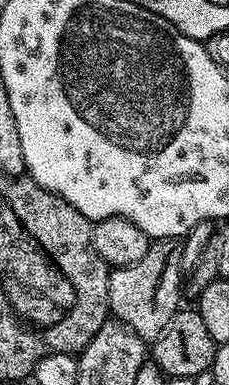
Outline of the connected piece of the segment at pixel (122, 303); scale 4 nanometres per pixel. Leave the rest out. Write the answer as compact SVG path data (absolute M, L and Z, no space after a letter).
M177 240L150 241L147 252L136 264L110 269L107 288L110 315L127 328L134 330L140 338L157 338L159 332L163 332L163 328L171 324L171 316L175 316L182 305L181 245L182 243Z

